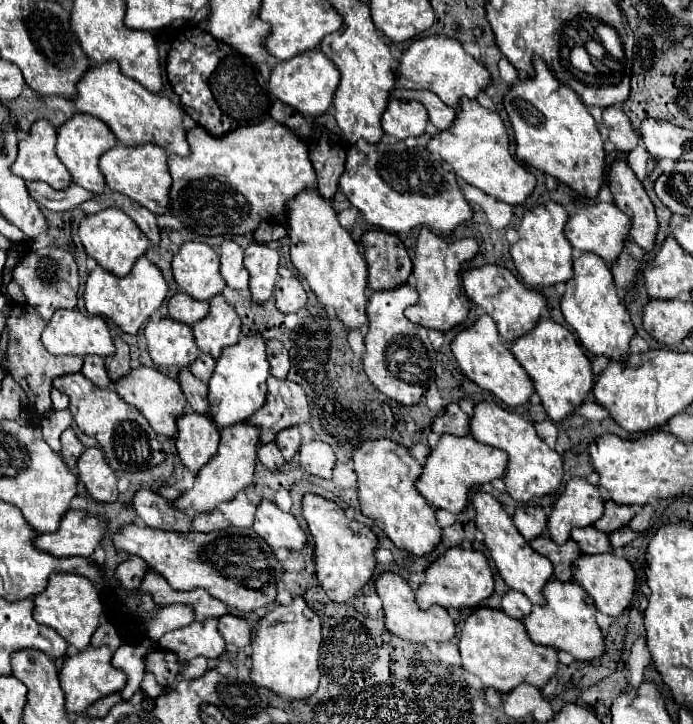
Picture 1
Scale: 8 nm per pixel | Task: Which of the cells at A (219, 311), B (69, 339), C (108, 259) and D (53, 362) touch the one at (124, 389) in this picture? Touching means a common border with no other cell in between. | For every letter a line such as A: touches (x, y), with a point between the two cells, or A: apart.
A: apart
B: apart
C: apart
D: apart

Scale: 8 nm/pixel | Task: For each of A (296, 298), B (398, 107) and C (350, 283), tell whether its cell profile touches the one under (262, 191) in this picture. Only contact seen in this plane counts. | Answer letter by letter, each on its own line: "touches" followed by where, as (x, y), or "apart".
A: apart
B: apart
C: touches (294, 196)

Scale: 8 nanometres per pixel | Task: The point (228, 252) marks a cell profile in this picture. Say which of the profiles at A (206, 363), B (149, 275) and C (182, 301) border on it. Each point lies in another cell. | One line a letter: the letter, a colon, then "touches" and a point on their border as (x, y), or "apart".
A: apart
B: apart
C: apart

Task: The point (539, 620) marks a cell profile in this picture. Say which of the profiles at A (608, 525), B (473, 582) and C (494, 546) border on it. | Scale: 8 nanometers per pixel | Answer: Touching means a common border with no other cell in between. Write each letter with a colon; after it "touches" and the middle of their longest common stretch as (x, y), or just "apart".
A: apart
B: apart
C: touches (541, 592)

